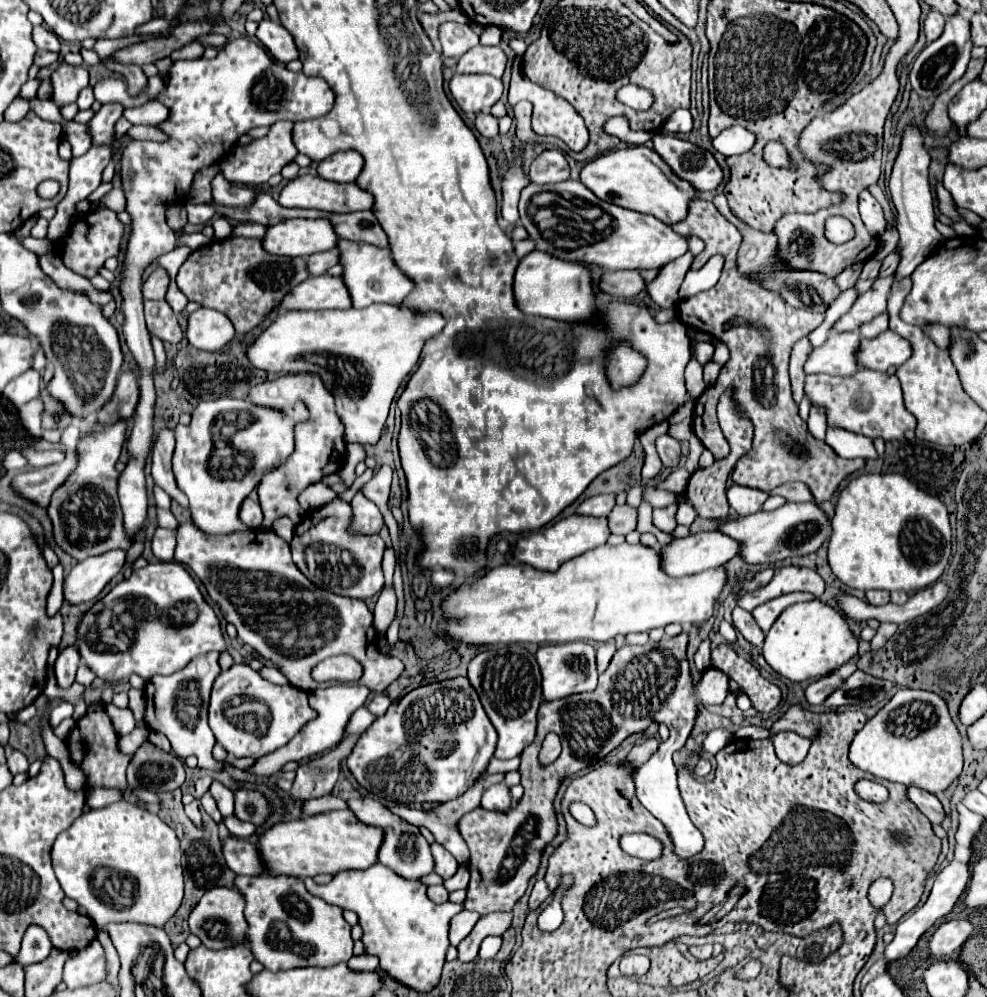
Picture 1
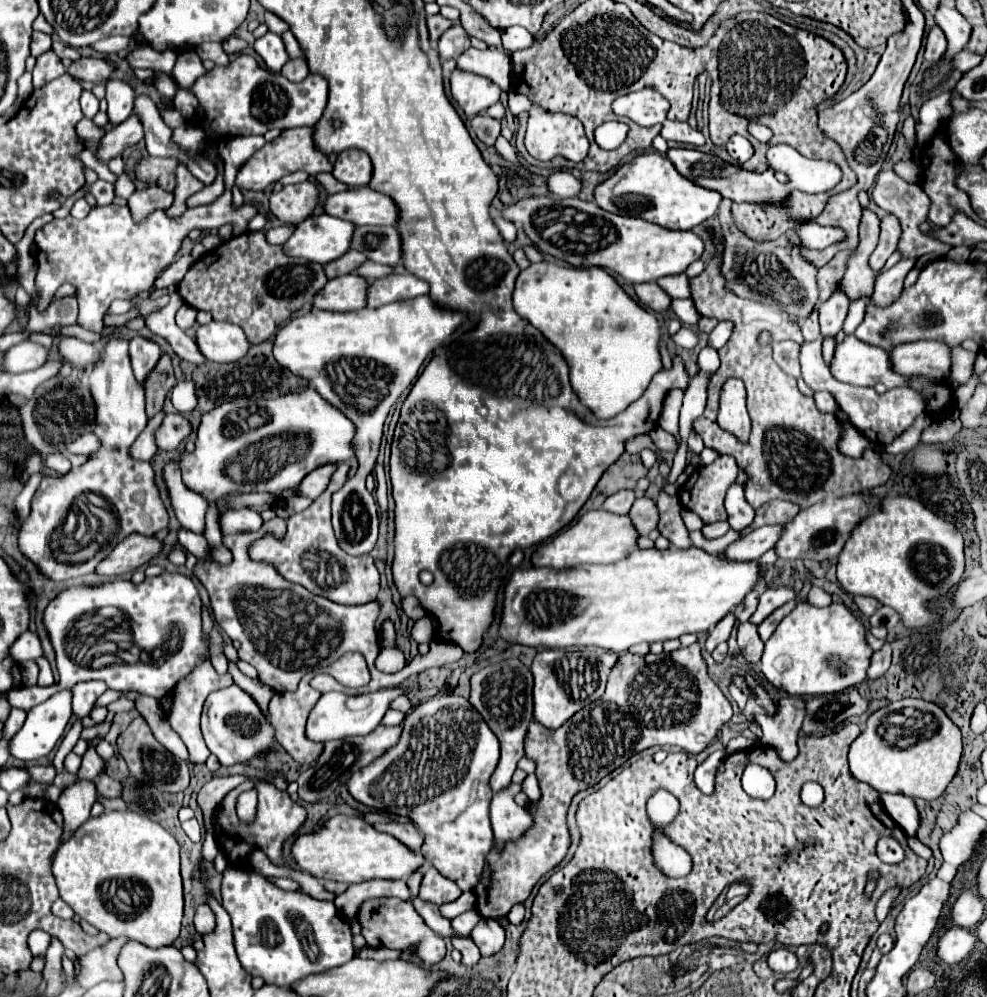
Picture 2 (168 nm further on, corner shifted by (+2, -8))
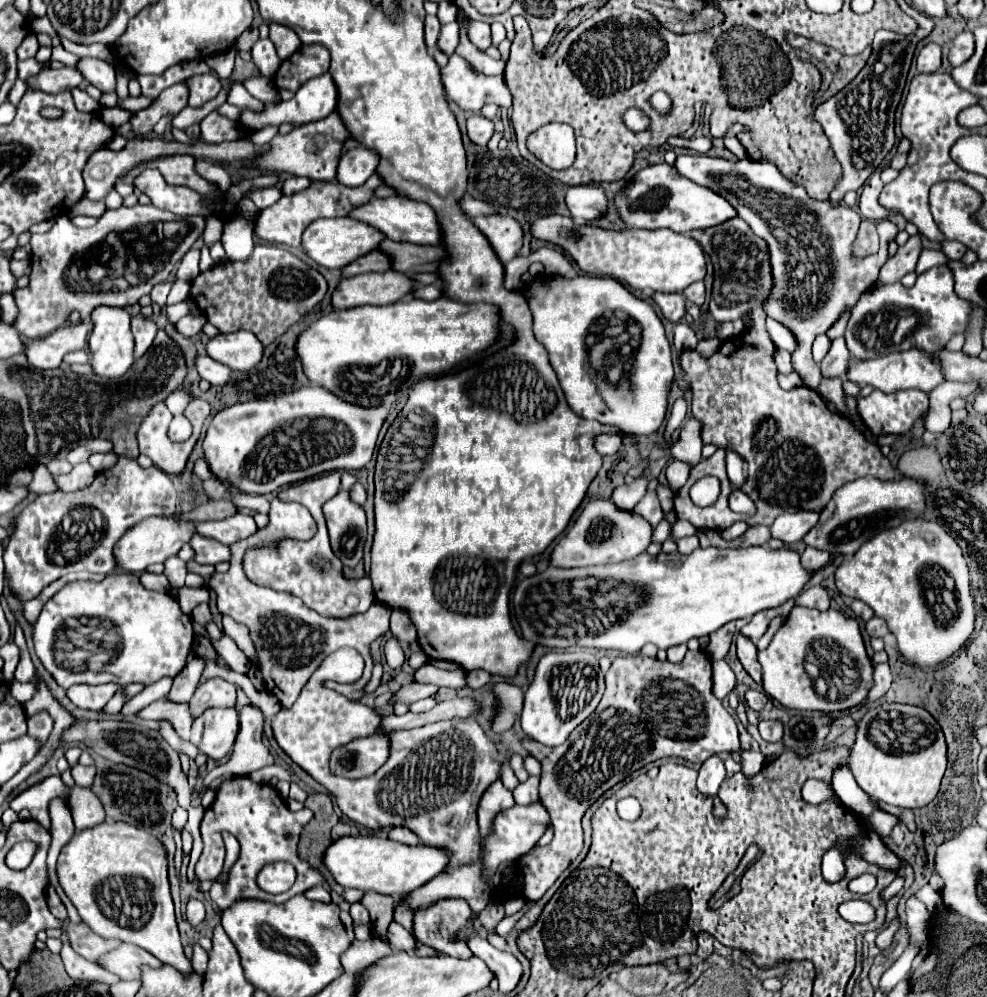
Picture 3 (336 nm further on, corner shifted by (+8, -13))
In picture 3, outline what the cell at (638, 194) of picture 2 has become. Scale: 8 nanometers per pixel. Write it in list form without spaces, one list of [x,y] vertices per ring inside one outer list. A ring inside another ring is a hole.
[[[662,163],[642,169],[632,183],[616,197],[616,207],[626,225],[638,229],[662,229],[668,227],[676,233],[688,233],[692,229],[706,229],[728,219],[738,217],[736,209],[718,193],[682,177],[676,167]]]

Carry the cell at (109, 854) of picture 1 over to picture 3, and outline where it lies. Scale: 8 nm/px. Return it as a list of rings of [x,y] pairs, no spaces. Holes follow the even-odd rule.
[[[110,819],[92,829],[76,831],[60,851],[58,879],[82,921],[98,935],[140,945],[162,959],[162,963],[178,969],[184,977],[194,975],[176,927],[166,849],[154,835]]]

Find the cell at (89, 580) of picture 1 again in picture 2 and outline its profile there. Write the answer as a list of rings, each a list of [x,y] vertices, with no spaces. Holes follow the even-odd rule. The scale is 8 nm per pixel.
[[[130,534],[130,538],[122,540],[108,558],[104,558],[96,566],[96,574],[100,576],[122,576],[134,572],[136,568],[144,566],[152,556],[162,550],[162,542],[138,534]]]

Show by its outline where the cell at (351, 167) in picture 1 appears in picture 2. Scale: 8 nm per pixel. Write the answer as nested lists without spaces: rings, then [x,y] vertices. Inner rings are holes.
[[[346,150],[338,154],[332,176],[346,186],[366,186],[372,176],[372,164],[366,152],[362,150]],[[346,180],[366,180],[366,182],[346,182]]]

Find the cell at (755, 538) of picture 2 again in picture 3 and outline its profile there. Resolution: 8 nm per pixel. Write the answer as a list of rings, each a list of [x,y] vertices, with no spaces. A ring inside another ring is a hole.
[[[796,511],[796,513],[784,513],[780,515],[774,525],[770,527],[772,537],[782,539],[784,543],[802,541],[802,537],[820,521],[818,511]]]

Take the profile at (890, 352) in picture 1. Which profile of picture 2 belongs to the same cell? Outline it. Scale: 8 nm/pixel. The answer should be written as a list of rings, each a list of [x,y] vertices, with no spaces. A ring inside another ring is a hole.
[[[908,342],[898,344],[890,350],[890,364],[896,374],[914,376],[922,374],[926,378],[948,378],[946,370],[950,368],[950,348],[944,342]]]

